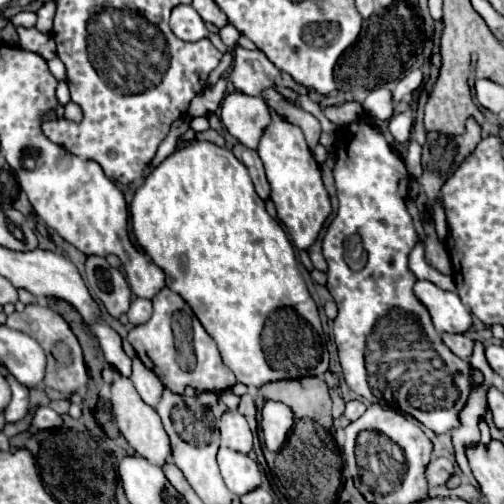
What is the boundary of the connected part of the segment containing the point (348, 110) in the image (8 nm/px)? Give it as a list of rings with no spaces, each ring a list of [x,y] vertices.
[[[346,102],[342,106],[332,106],[332,108],[324,108],[324,114],[330,122],[334,122],[336,126],[346,126],[350,122],[354,122],[358,118],[358,112],[360,116],[364,114],[362,106],[358,102]]]

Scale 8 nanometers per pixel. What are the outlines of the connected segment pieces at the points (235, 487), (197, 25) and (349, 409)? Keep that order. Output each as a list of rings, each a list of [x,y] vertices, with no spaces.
[[[220,448],[218,466],[224,478],[224,484],[236,496],[248,494],[260,486],[260,468],[246,454],[234,452],[230,448]]]
[[[176,6],[170,16],[170,28],[180,40],[186,42],[202,40],[208,34],[204,20],[192,6]]]
[[[350,400],[350,402],[346,402],[344,414],[346,414],[346,418],[352,422],[352,420],[360,418],[360,414],[362,414],[364,410],[366,410],[366,406],[364,406],[360,400]]]

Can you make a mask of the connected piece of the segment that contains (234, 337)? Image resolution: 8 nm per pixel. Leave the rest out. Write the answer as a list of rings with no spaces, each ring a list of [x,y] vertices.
[[[198,140],[178,148],[160,166],[156,166],[144,178],[142,186],[136,190],[134,200],[130,204],[130,221],[140,248],[146,252],[146,256],[156,266],[160,266],[166,272],[166,286],[170,290],[174,290],[176,294],[180,294],[190,304],[192,312],[196,314],[196,318],[200,320],[204,330],[216,340],[224,364],[236,374],[238,382],[242,382],[246,386],[260,388],[260,386],[264,386],[268,382],[278,382],[278,380],[290,378],[288,376],[290,372],[314,372],[312,376],[322,376],[328,370],[328,368],[324,368],[324,364],[320,368],[320,362],[324,362],[324,332],[322,332],[318,308],[316,308],[316,304],[314,304],[314,300],[312,300],[312,296],[310,296],[310,292],[308,292],[308,288],[304,284],[302,274],[296,268],[298,262],[296,262],[296,256],[294,256],[294,248],[292,248],[286,232],[282,230],[280,222],[266,212],[262,198],[254,190],[254,184],[250,180],[248,170],[242,166],[242,162],[238,162],[238,158],[228,148],[220,148],[220,146],[212,144],[212,142],[198,142]]]

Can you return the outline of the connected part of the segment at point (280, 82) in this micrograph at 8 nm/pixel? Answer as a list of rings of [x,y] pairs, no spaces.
[[[236,44],[232,54],[234,54],[234,70],[230,74],[230,82],[242,94],[260,96],[264,88],[298,86],[288,74],[282,76],[282,72],[262,52],[248,52],[240,44]]]

